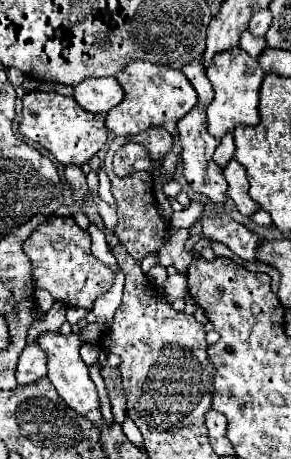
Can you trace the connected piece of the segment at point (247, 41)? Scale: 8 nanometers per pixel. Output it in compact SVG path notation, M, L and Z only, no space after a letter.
M243 32L239 46L241 46L241 48L243 48L243 50L249 54L249 56L257 58L257 56L259 56L259 54L265 50L267 42L265 42L265 38L257 38L257 36L249 34L249 32Z

